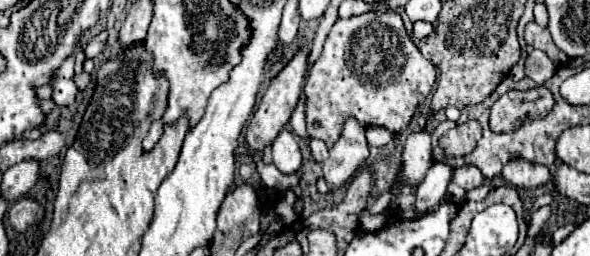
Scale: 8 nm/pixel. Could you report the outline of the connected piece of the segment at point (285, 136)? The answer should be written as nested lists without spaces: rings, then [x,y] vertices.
[[[282,130],[278,138],[272,142],[272,156],[274,156],[274,166],[282,174],[294,174],[300,170],[302,156],[298,142],[290,130]]]

